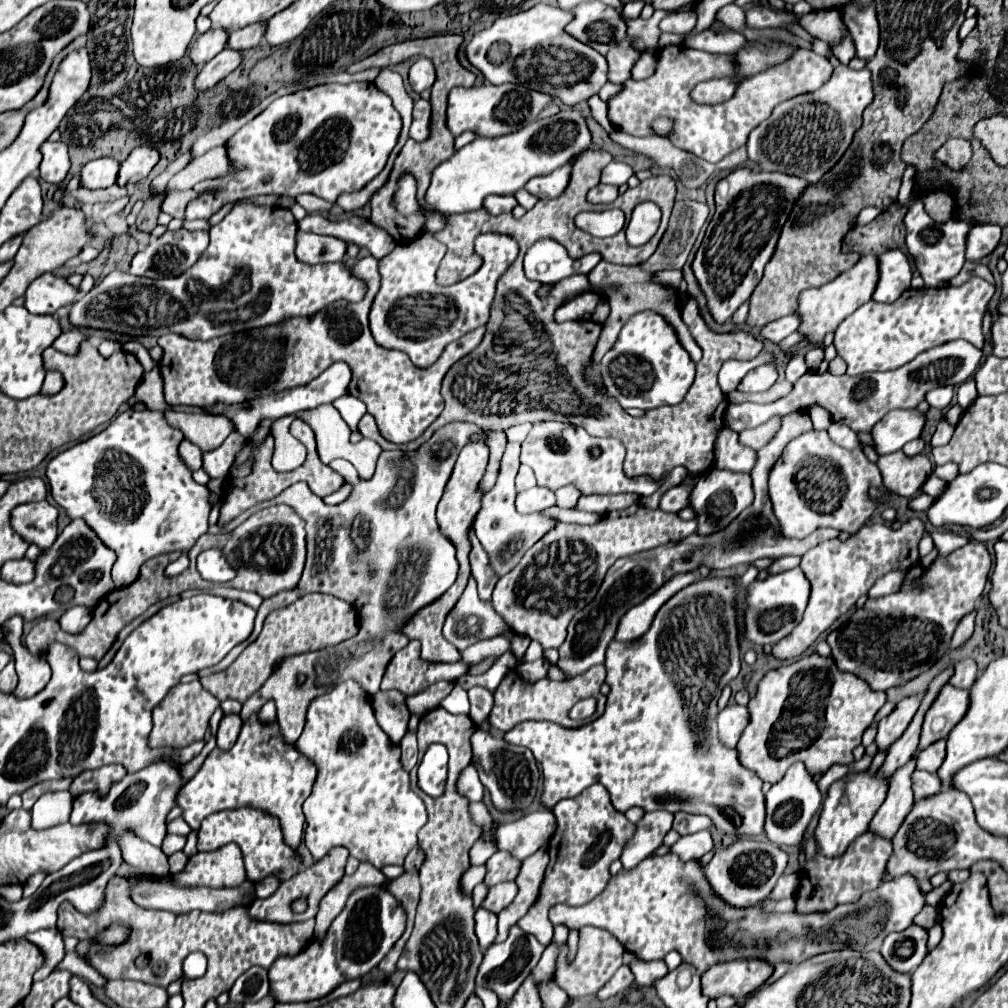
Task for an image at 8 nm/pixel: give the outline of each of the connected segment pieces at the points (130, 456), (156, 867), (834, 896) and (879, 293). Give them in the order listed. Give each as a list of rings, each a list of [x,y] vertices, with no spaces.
[[[126,410],[114,418],[106,430],[74,444],[48,462],[46,476],[56,504],[62,506],[70,518],[82,518],[98,534],[98,538],[102,538],[102,542],[116,552],[116,562],[112,568],[116,588],[134,582],[146,560],[174,550],[188,552],[208,530],[208,488],[196,484],[192,480],[192,472],[180,460],[178,444],[182,438],[184,436],[180,430],[168,426],[162,412]]]
[[[134,834],[120,836],[120,844],[122,844],[120,848],[122,848],[126,864],[134,868],[136,872],[154,874],[154,876],[168,872],[168,856],[160,848],[148,842],[142,842]]]
[[[870,832],[862,834],[856,842],[850,844],[844,856],[838,858],[826,858],[820,852],[816,852],[814,860],[806,862],[804,876],[800,882],[800,890],[796,894],[796,910],[798,912],[828,912],[838,904],[854,902],[860,898],[862,892],[874,890],[886,872],[886,860],[892,854],[890,840],[882,840],[878,836],[870,836]]]
[[[890,250],[878,258],[878,286],[874,292],[876,302],[894,302],[904,290],[910,288],[912,268],[910,260],[902,250]]]

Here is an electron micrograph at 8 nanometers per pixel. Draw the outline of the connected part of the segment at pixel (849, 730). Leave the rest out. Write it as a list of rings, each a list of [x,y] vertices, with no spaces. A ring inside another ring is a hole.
[[[810,654],[788,666],[770,670],[758,684],[756,696],[748,702],[750,724],[746,726],[738,742],[738,760],[744,768],[756,772],[764,782],[776,784],[794,762],[804,762],[810,774],[824,774],[832,764],[852,764],[852,750],[860,744],[862,732],[872,724],[876,712],[886,702],[884,692],[874,692],[866,688],[864,680],[850,676],[850,672],[840,672],[834,658]]]

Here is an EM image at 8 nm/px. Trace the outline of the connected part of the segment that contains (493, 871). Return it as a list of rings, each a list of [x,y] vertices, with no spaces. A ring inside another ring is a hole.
[[[496,852],[492,858],[488,858],[486,862],[486,878],[484,884],[488,888],[492,888],[498,882],[506,882],[506,880],[516,880],[518,872],[520,872],[520,862],[514,860],[508,852]]]

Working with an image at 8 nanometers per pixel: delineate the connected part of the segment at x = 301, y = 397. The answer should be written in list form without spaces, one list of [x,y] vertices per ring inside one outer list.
[[[338,362],[338,364],[332,364],[328,370],[324,370],[318,378],[314,378],[310,384],[302,386],[302,388],[292,388],[292,390],[286,390],[286,392],[278,392],[278,394],[270,394],[266,398],[258,398],[252,402],[252,408],[250,410],[238,410],[238,412],[230,412],[226,414],[226,418],[230,418],[238,432],[248,438],[254,434],[254,428],[258,426],[258,422],[262,418],[280,418],[284,414],[290,414],[290,412],[298,412],[298,410],[310,410],[310,408],[316,408],[320,404],[328,404],[328,402],[334,402],[336,398],[344,396],[348,392],[348,384],[350,384],[350,368],[346,368],[346,364]]]

